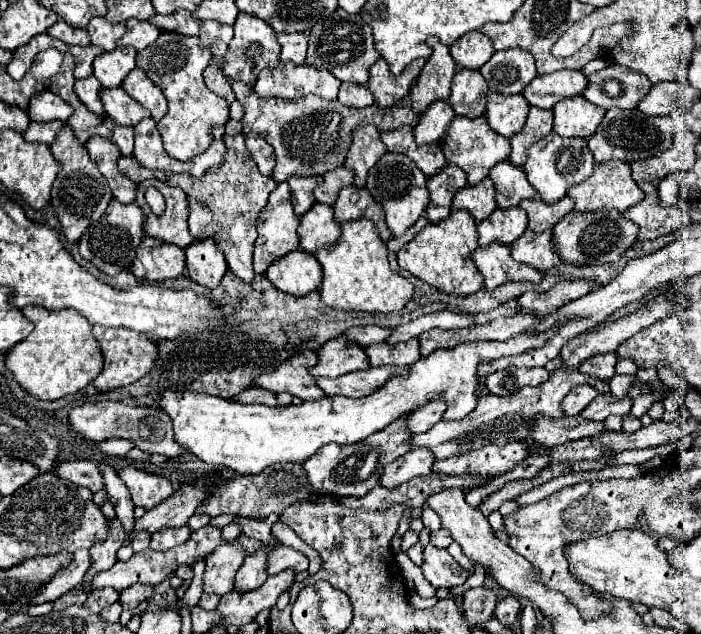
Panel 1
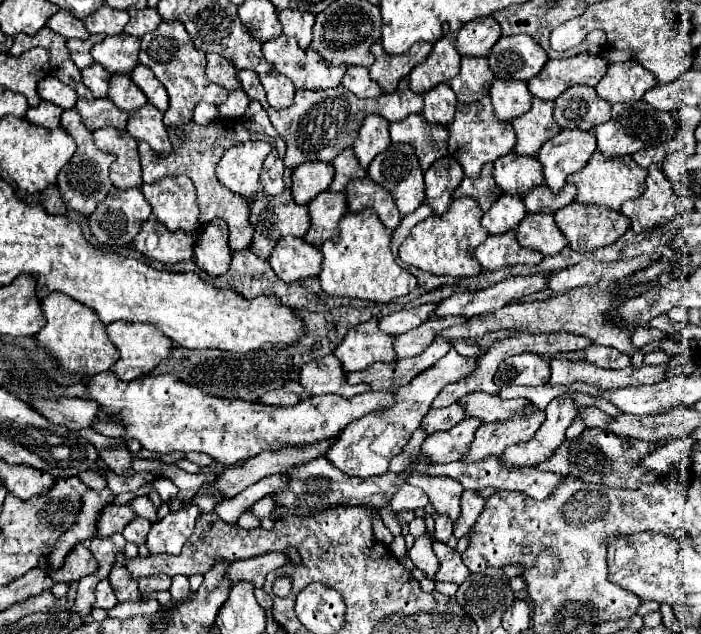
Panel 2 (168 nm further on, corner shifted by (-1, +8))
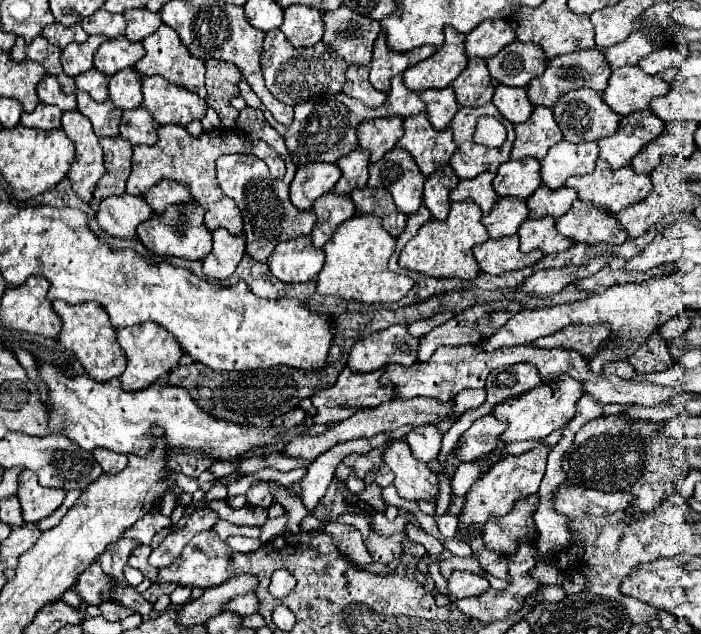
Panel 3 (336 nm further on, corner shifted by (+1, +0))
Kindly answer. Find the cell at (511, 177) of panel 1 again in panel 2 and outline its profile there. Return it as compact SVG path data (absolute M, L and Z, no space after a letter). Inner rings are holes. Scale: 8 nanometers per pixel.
M514 152L494 162L494 180L506 194L524 196L544 182L542 166L534 156L518 156Z

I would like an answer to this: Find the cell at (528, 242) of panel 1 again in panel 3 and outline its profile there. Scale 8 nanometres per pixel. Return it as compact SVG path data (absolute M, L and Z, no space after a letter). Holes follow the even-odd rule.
M550 216L538 218L538 220L526 220L520 230L520 248L522 252L530 250L542 250L544 254L558 254L568 250L574 242L570 238L564 238L556 230L556 220Z

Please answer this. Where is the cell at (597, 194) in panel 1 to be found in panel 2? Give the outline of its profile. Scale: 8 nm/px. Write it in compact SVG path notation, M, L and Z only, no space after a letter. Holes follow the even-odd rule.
M596 150L582 170L568 176L568 182L578 188L578 194L576 194L578 202L600 204L600 206L608 206L612 210L620 210L622 202L638 198L644 192L644 188L646 188L644 178L646 178L646 170L640 168L632 160L632 156L604 156L602 152Z

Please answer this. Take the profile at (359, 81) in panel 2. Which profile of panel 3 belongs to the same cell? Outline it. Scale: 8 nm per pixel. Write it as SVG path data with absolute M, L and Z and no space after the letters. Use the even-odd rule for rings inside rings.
M348 66L346 82L342 86L342 92L346 96L352 96L352 98L360 100L362 104L366 104L370 108L378 108L386 100L386 92L376 90L368 82L368 66Z

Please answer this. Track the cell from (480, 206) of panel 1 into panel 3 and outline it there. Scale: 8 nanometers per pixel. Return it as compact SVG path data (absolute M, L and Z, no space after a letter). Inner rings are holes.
M482 172L480 176L476 176L472 180L460 180L460 184L450 192L450 200L454 200L454 202L472 200L480 206L482 214L488 214L498 200L498 196L492 188L492 180L494 180L492 172Z

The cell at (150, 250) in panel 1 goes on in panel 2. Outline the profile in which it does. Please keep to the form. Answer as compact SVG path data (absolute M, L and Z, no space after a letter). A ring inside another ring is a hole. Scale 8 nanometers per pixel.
M150 216L138 236L134 238L134 248L152 260L164 264L178 264L192 260L194 256L194 234L168 232L154 216Z

